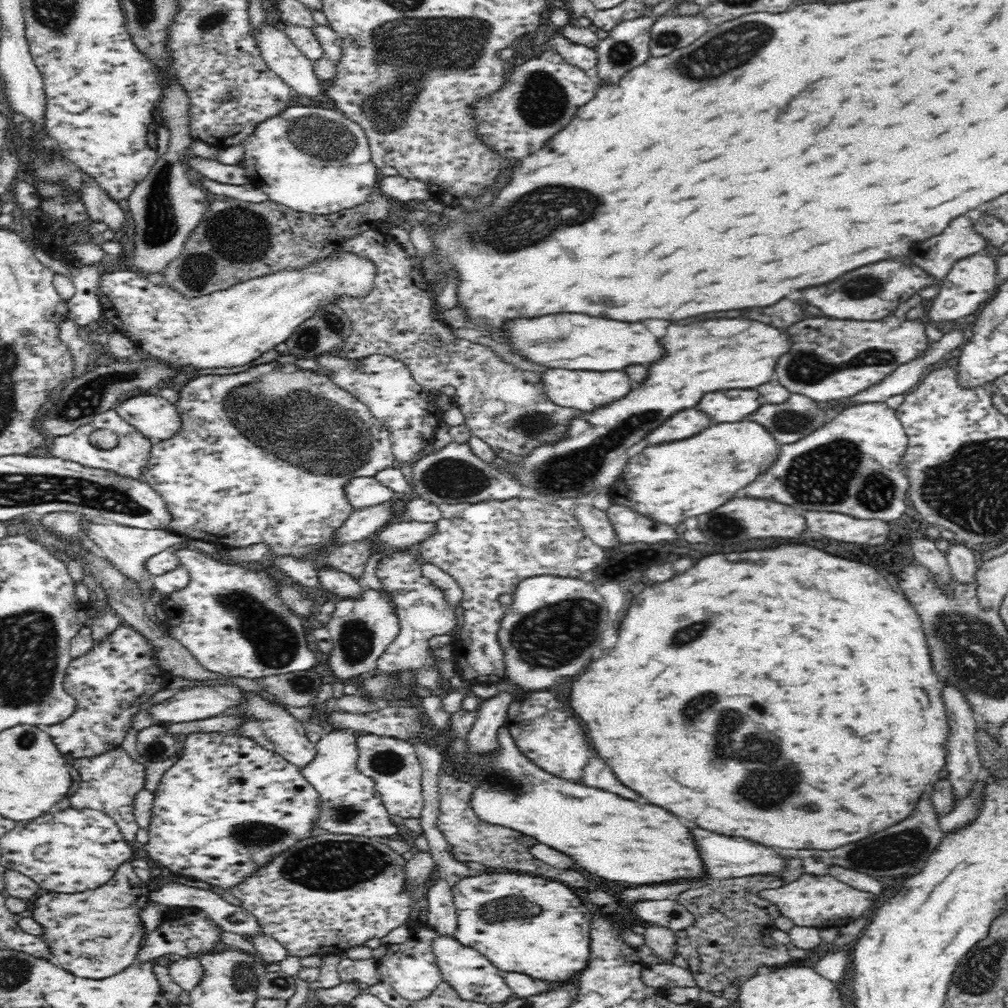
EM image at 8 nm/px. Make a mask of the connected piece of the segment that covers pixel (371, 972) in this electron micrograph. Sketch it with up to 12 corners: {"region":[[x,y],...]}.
{"region":[[342,958],[341,982],[360,993],[382,982],[378,958]]}

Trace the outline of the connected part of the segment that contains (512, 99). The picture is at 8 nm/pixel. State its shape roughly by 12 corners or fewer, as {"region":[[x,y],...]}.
{"region":[[547,50],[476,108],[502,158],[526,158],[596,94]]}

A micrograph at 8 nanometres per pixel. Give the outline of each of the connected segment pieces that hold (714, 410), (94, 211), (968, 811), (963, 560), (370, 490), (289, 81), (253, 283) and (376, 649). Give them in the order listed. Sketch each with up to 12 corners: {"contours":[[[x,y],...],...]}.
{"contours":[[[757,389],[704,394],[695,409],[713,424],[750,419],[766,399]],[[87,179],[81,200],[86,217],[120,234],[126,216],[118,203]],[[984,776],[939,818],[944,836],[970,827],[984,809]],[[953,543],[945,556],[955,582],[974,584],[980,562]],[[374,477],[354,478],[346,494],[354,510],[396,494]],[[265,22],[254,37],[268,66],[302,98],[326,93],[284,31]],[[332,250],[184,298],[100,276],[104,317],[174,365],[243,369],[377,265]],[[384,589],[340,599],[326,627],[343,683],[377,671],[399,634]]]}

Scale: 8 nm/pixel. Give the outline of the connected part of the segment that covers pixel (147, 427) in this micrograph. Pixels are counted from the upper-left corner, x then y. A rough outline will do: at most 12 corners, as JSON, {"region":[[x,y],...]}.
{"region":[[159,394],[129,397],[115,411],[152,444],[182,430]]}

